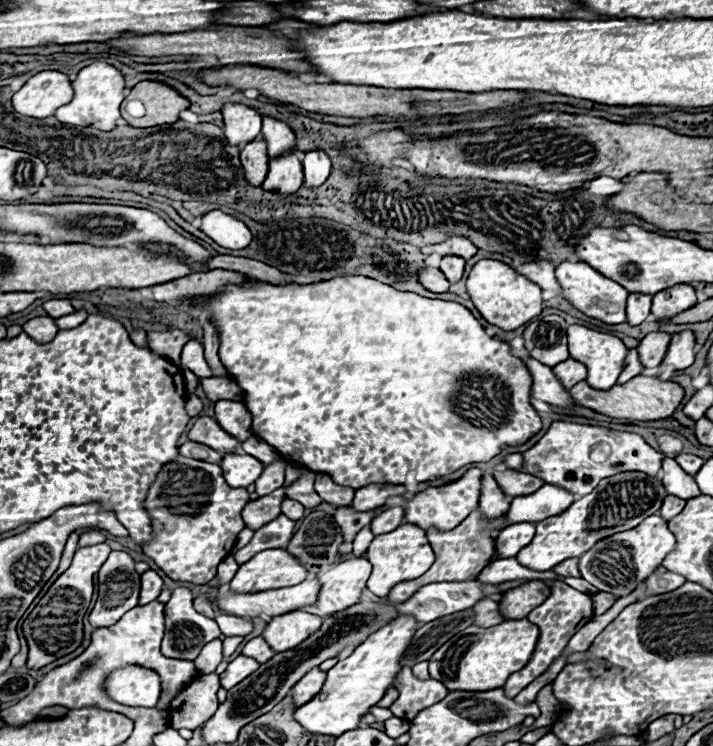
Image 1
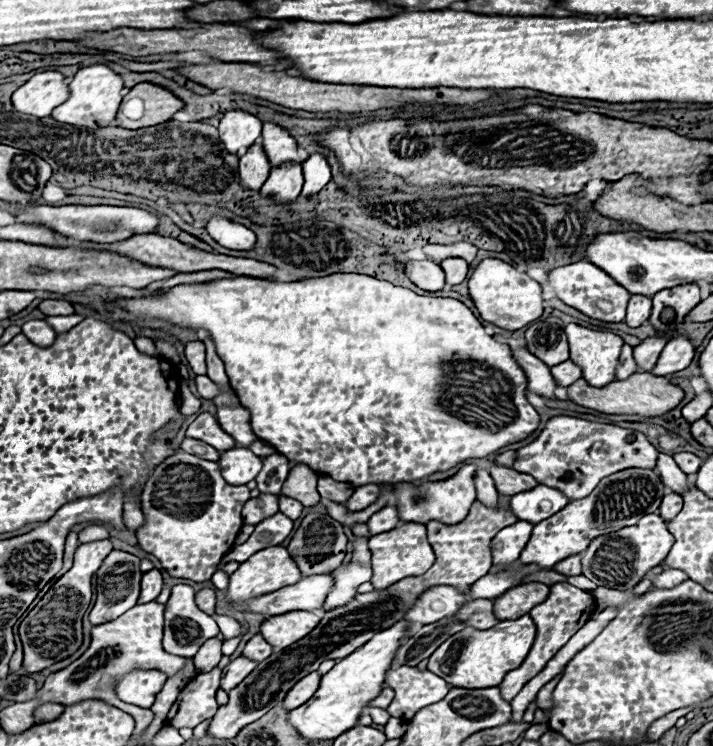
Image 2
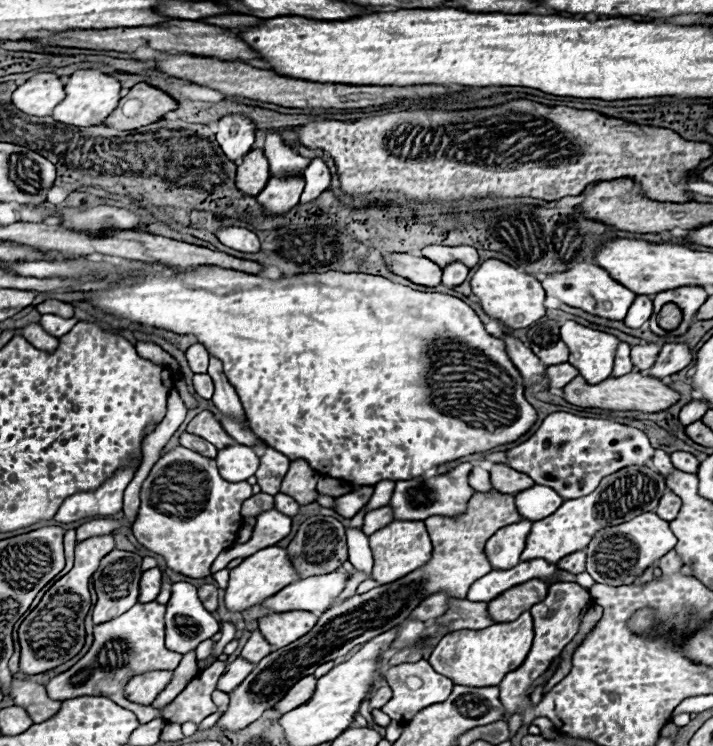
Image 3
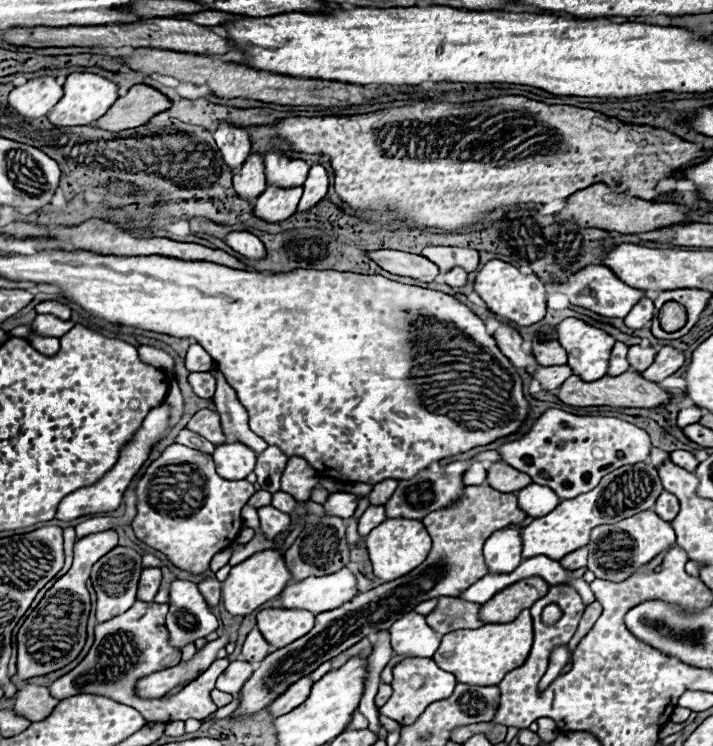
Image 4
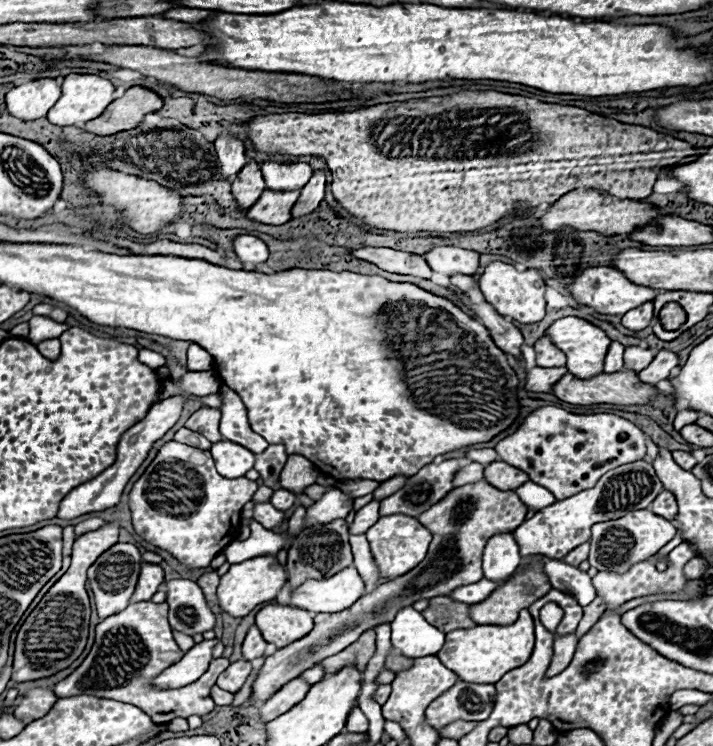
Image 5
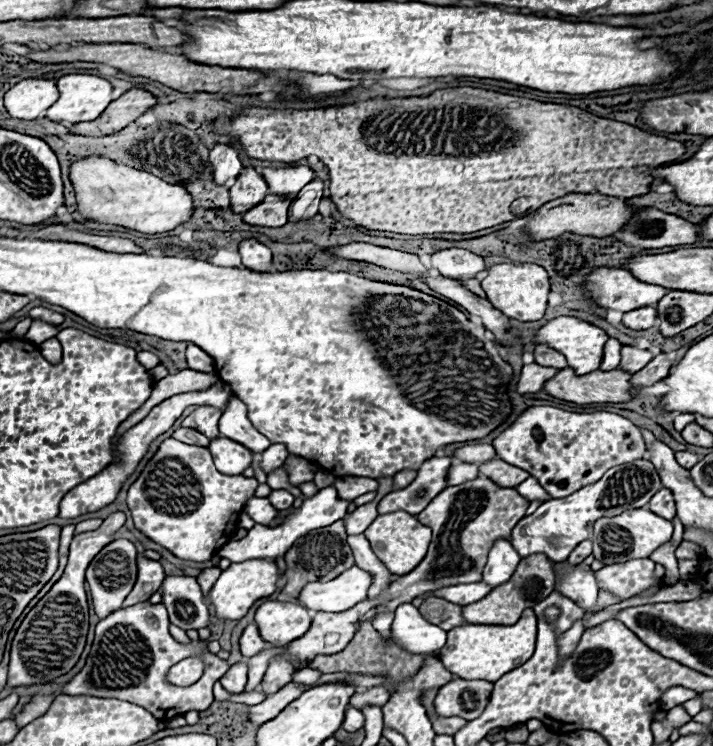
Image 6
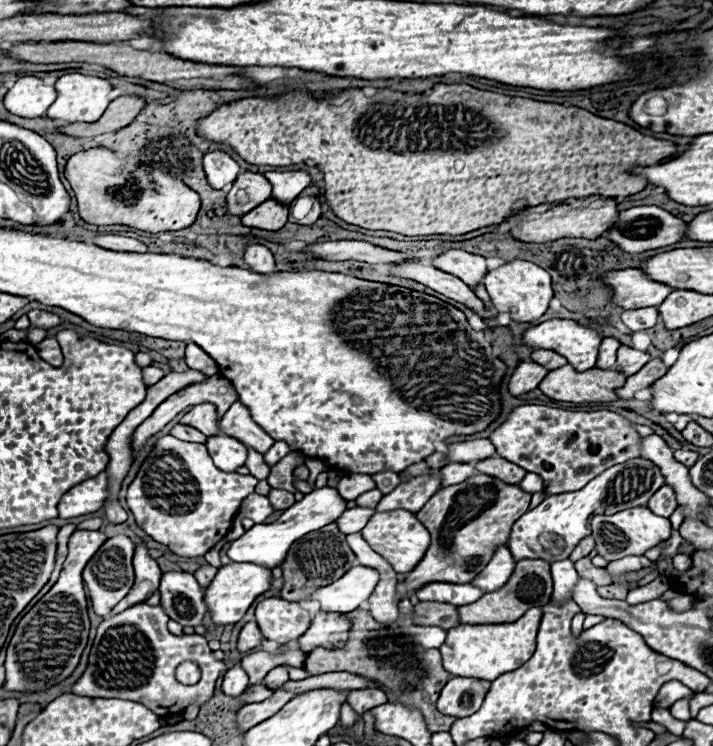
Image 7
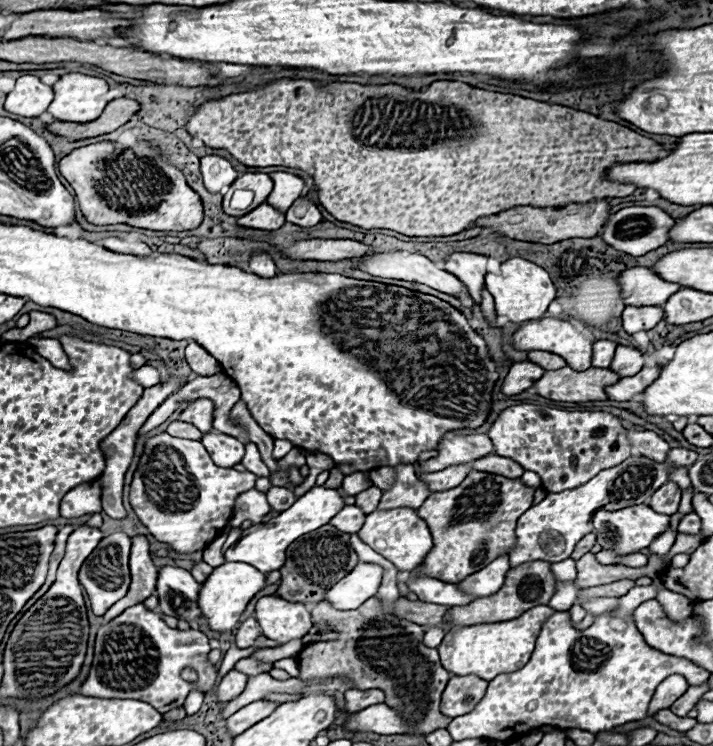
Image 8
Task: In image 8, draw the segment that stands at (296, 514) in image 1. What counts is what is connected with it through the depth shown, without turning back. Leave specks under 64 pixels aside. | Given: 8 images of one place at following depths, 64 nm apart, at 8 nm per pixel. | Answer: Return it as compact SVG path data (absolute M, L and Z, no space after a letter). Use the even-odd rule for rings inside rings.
M272 486L268 492L268 504L272 506L272 510L276 512L284 512L284 508L288 508L292 502L296 502L296 496L292 490L282 488L282 486Z

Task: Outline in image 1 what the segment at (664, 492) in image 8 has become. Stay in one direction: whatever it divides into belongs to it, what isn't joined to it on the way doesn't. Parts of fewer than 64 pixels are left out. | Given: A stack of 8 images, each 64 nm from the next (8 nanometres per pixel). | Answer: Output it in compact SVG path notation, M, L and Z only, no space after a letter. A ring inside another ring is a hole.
M668 494L668 496L664 498L664 504L662 504L662 508L660 508L660 516L662 516L664 520L672 520L676 514L680 514L680 512L682 512L684 504L686 504L686 500L682 500L682 498L676 498L676 496Z

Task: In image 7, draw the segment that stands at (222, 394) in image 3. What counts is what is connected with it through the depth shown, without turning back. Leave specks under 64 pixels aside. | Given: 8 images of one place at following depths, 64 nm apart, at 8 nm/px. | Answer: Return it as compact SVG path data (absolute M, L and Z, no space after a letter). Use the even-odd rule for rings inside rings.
M240 402L232 404L230 410L222 416L220 430L228 436L234 436L248 448L258 450L260 454L266 454L274 444L274 440L252 420L248 408Z

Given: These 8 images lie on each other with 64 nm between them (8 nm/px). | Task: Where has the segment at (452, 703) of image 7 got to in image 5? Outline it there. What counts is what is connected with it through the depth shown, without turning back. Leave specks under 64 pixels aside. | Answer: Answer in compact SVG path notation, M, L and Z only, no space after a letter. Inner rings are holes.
M456 680L448 692L442 692L430 702L426 720L436 730L448 720L484 720L492 712L492 700L496 696L494 684L472 684Z

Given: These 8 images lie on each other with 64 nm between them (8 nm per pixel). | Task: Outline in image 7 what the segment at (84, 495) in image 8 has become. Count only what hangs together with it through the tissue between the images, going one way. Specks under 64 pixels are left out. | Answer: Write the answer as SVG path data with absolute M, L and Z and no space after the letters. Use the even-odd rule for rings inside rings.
M102 472L100 476L94 476L64 494L64 498L58 504L60 518L74 518L74 516L98 512L104 506L106 498L108 498L106 472Z

